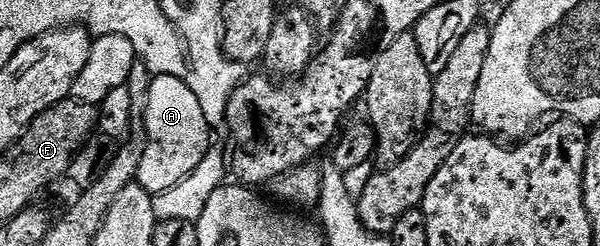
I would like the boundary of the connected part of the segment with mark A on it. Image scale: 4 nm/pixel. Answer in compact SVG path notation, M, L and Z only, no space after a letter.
M175 75L154 76L145 110L145 151L136 182L155 197L177 187L211 150L210 131L211 124L203 114L199 99L185 82Z

